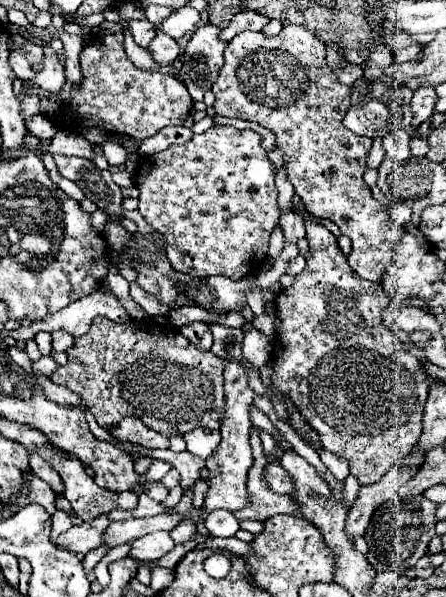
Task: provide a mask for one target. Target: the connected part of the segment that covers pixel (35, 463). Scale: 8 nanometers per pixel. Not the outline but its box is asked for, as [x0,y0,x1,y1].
[28,450,64,494]

